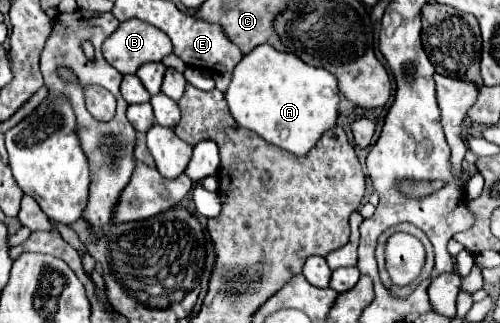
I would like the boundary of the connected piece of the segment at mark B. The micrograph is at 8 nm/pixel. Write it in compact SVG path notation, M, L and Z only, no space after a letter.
M127 20L105 40L103 56L121 74L135 74L145 62L159 62L171 54L171 40L159 28L141 22Z

